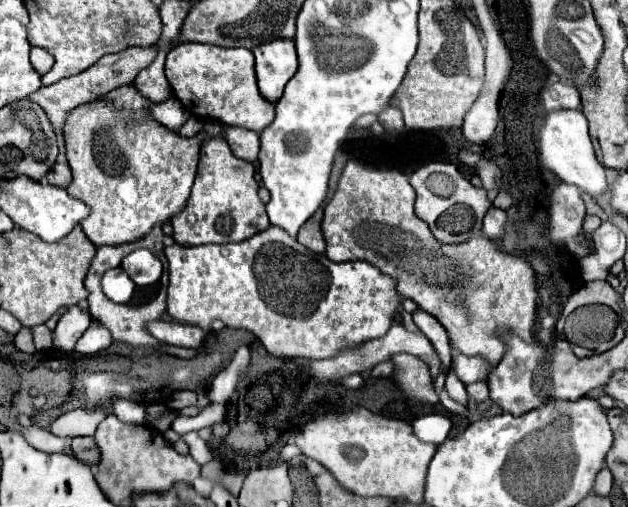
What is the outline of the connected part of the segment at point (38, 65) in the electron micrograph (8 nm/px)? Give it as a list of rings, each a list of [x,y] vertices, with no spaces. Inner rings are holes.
[[[32,48],[30,50],[30,62],[32,62],[32,66],[38,74],[46,74],[54,66],[54,58],[42,48]]]

